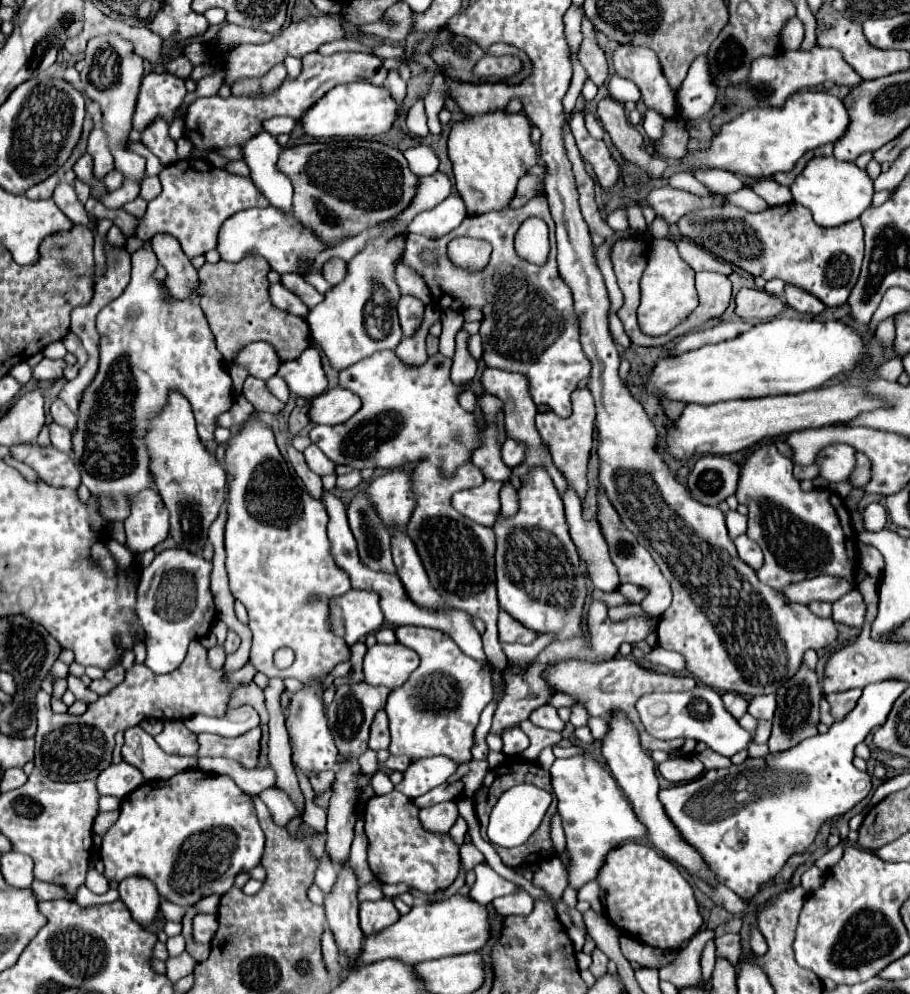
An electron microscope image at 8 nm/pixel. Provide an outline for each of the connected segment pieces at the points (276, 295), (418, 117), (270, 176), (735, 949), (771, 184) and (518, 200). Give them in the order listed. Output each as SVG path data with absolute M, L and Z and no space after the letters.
M271 283L269 285L269 297L271 297L271 303L283 311L289 311L293 315L299 315L299 317L305 317L307 315L307 309L305 305L291 293L287 291L281 283Z
M417 101L417 103L409 109L409 113L407 113L407 129L409 129L409 133L413 133L413 135L417 135L417 137L427 137L427 135L429 135L423 101Z
M259 131L241 145L241 153L259 193L275 209L283 211L285 215L291 213L293 187L289 177L277 169L277 159L281 153L277 139L267 131Z
M727 933L721 937L715 937L715 945L717 945L717 957L727 959L733 967L739 961L741 955L741 937L739 933Z
M765 179L765 181L749 181L751 189L761 195L769 205L785 205L789 201L793 201L789 189L785 185L779 185L773 179Z
M525 175L525 177L521 177L519 183L517 183L517 193L515 193L515 197L511 199L509 207L513 207L513 209L523 207L523 205L529 201L529 197L533 197L533 193L535 193L537 189L541 189L541 187L543 187L543 177L535 177L535 175Z

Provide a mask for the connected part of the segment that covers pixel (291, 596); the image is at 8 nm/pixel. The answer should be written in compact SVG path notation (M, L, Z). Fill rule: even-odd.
M251 413L245 423L241 425L241 429L237 433L233 433L227 441L225 441L225 471L233 477L231 483L229 483L229 493L227 493L227 523L225 523L225 551L227 551L227 573L229 573L229 589L233 593L235 599L239 599L247 613L249 613L249 629L253 633L253 647L251 647L251 663L257 671L265 673L267 677L295 677L299 681L307 681L309 677L325 677L333 671L333 667L339 663L339 661L347 661L349 659L349 647L341 641L341 637L335 637L331 631L329 631L329 623L327 623L327 617L329 617L329 599L331 597L337 597L341 593L347 593L351 589L349 585L349 577L345 577L345 573L341 573L341 569L337 569L331 553L329 553L329 539L327 539L327 513L325 513L325 505L319 501L319 499L313 499L311 495L305 495L305 491L293 483L293 477L289 473L289 467L285 463L285 459L281 457L277 445L275 445L275 437L273 437L273 431L271 427L259 419L259 415ZM279 647L291 647L295 651L295 663L289 667L289 669L277 669L273 665L273 653L279 649Z

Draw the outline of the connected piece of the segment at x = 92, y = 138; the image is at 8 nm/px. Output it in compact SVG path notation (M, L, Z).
M95 127L89 135L89 145L87 145L87 153L93 157L95 161L95 173L105 177L111 169L113 169L113 157L105 145L105 135L101 127Z

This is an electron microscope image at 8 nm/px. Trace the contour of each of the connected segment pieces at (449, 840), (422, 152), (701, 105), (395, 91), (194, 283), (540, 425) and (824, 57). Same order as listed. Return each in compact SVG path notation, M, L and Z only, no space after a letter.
M399 791L371 797L365 803L365 833L369 837L369 867L381 883L405 883L421 893L435 893L449 887L461 865L459 847L449 833L427 833L419 821L419 807Z
M417 145L417 147L407 149L405 159L409 163L409 169L419 177L421 175L431 175L439 167L439 159L435 157L431 147L427 147L427 145Z
M705 55L697 57L677 93L681 115L685 121L705 115L717 97L717 89L713 89L713 81L709 81L709 69L705 65Z
M389 71L387 89L391 91L393 99L395 99L399 105L403 105L403 99L405 99L405 81L403 81L395 71Z
M169 233L155 235L151 239L151 247L159 259L159 263L167 269L165 285L171 295L179 299L189 297L189 289L195 289L199 295L199 279L197 269L193 269L191 261L185 257L179 241Z
M587 387L575 389L571 393L571 403L573 403L573 413L567 419L557 417L555 413L537 413L535 427L541 433L541 439L551 447L551 451L555 451L555 457L559 457L559 471L567 477L567 481L573 485L573 489L583 499L583 495L587 491L587 459L589 459L589 451L593 447L595 405L593 405L593 395Z
M817 45L813 47L813 51L783 51L781 57L761 57L753 61L751 75L745 85L739 85L737 89L725 89L725 95L731 101L731 111L713 121L713 131L717 131L721 123L731 121L735 115L739 115L741 111L749 107L781 107L791 93L799 89L823 85L827 79L837 85L847 85L847 87L853 87L861 81L861 77L843 59L841 51L829 49L829 47Z

